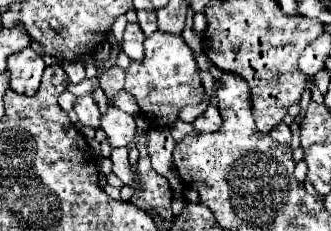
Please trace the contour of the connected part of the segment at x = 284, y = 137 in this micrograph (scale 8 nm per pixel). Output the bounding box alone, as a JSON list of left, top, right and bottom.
[270,124,292,144]

